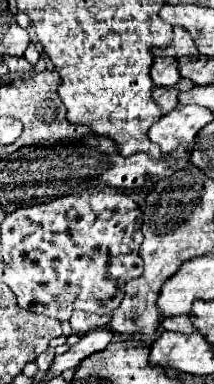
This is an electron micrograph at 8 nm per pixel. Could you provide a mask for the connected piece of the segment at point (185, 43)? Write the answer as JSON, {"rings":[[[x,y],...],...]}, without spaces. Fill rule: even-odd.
{"rings":[[[182,26],[174,28],[174,38],[170,42],[170,46],[166,46],[164,50],[160,50],[160,56],[198,56],[198,50],[194,46],[194,40],[190,38],[190,34],[186,34],[186,30],[182,30]]]}

